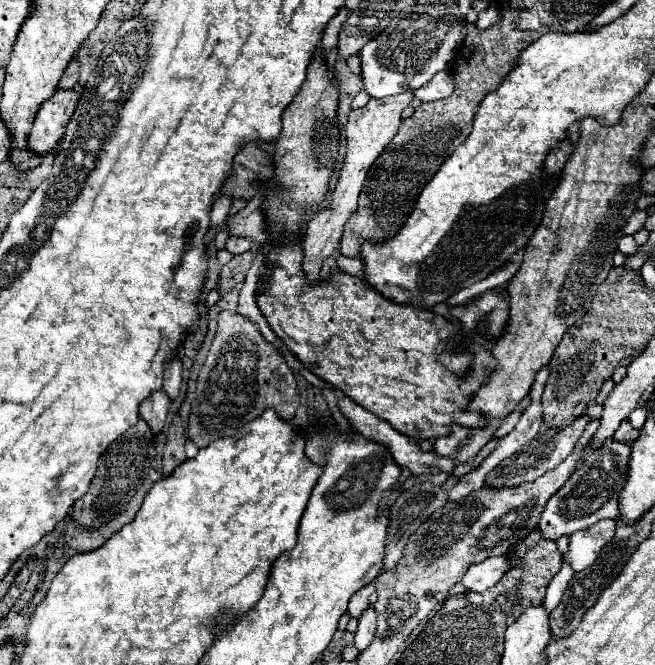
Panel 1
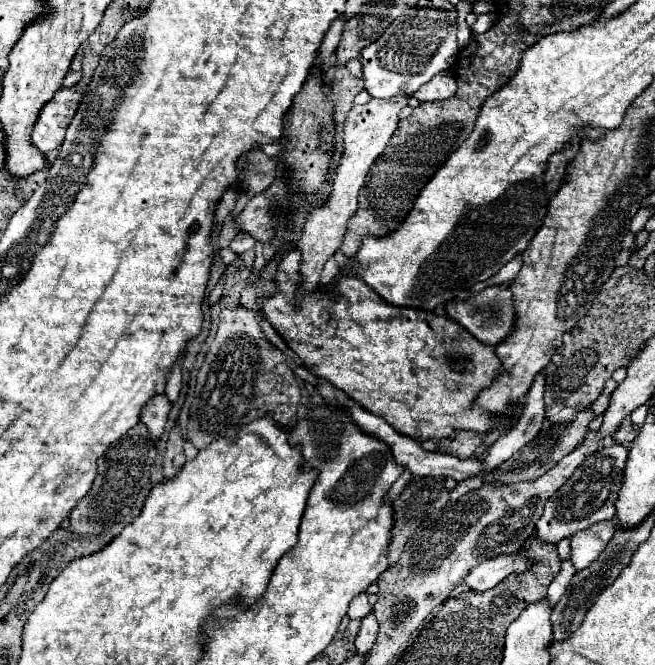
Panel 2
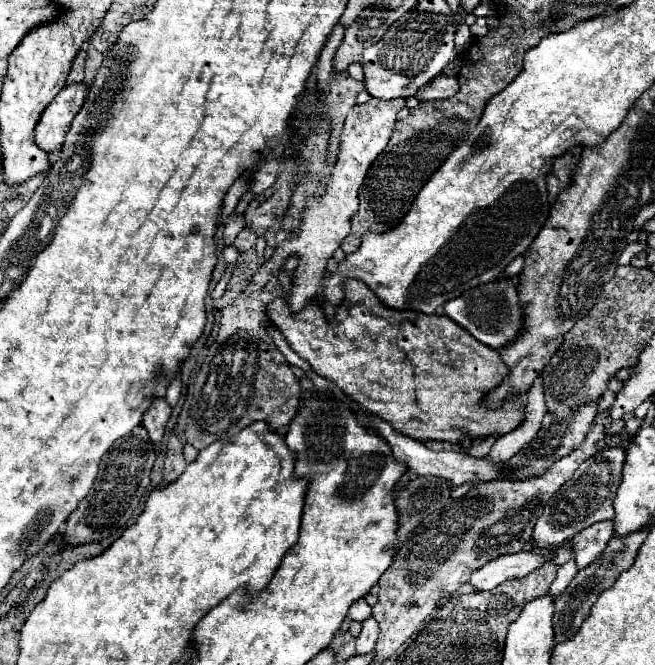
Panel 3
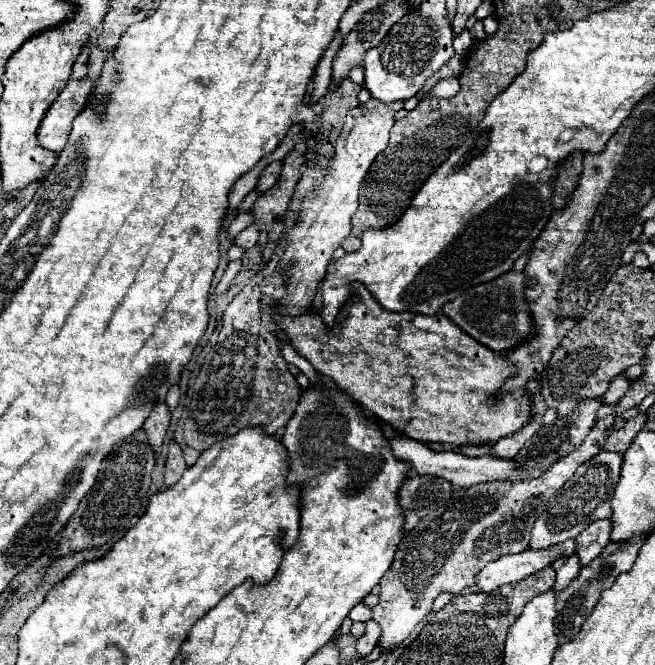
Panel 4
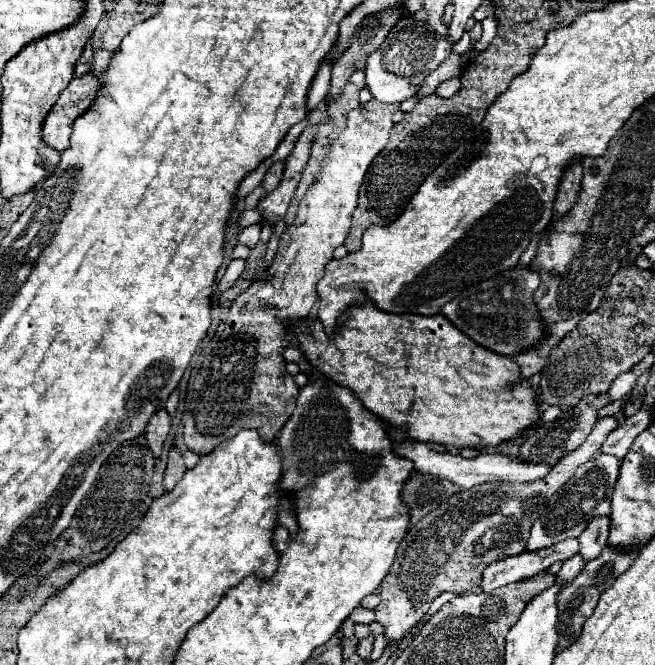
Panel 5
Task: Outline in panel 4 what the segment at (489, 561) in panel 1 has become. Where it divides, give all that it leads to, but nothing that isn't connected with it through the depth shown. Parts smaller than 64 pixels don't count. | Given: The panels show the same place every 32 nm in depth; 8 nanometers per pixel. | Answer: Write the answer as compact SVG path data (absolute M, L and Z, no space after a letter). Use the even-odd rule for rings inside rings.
M566 540L554 548L548 550L524 550L520 554L510 554L510 556L502 556L494 562L488 562L476 576L474 576L474 584L476 588L480 588L482 592L490 592L502 584L508 582L518 582L534 572L538 572L540 568L552 564L560 554L568 554L572 556L576 550L576 542L574 540Z

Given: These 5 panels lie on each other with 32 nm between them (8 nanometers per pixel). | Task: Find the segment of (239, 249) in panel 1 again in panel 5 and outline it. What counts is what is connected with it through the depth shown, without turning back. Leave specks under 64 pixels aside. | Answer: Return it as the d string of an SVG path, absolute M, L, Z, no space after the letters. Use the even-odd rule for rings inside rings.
M252 224L252 226L246 226L240 234L238 234L238 244L244 244L244 246L256 246L258 244L258 236L260 236L260 224Z

